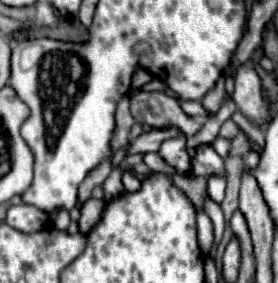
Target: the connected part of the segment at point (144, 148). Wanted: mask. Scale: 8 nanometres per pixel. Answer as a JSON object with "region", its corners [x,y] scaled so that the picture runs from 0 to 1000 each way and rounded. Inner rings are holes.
{"region":[[[604,452],[604,459],[547,459],[547,466],[518,466],[496,488],[475,488],[460,502],[460,544],[525,544],[525,537],[561,537],[568,516],[583,509],[583,495],[597,488],[626,488],[647,481],[640,452]]]}

